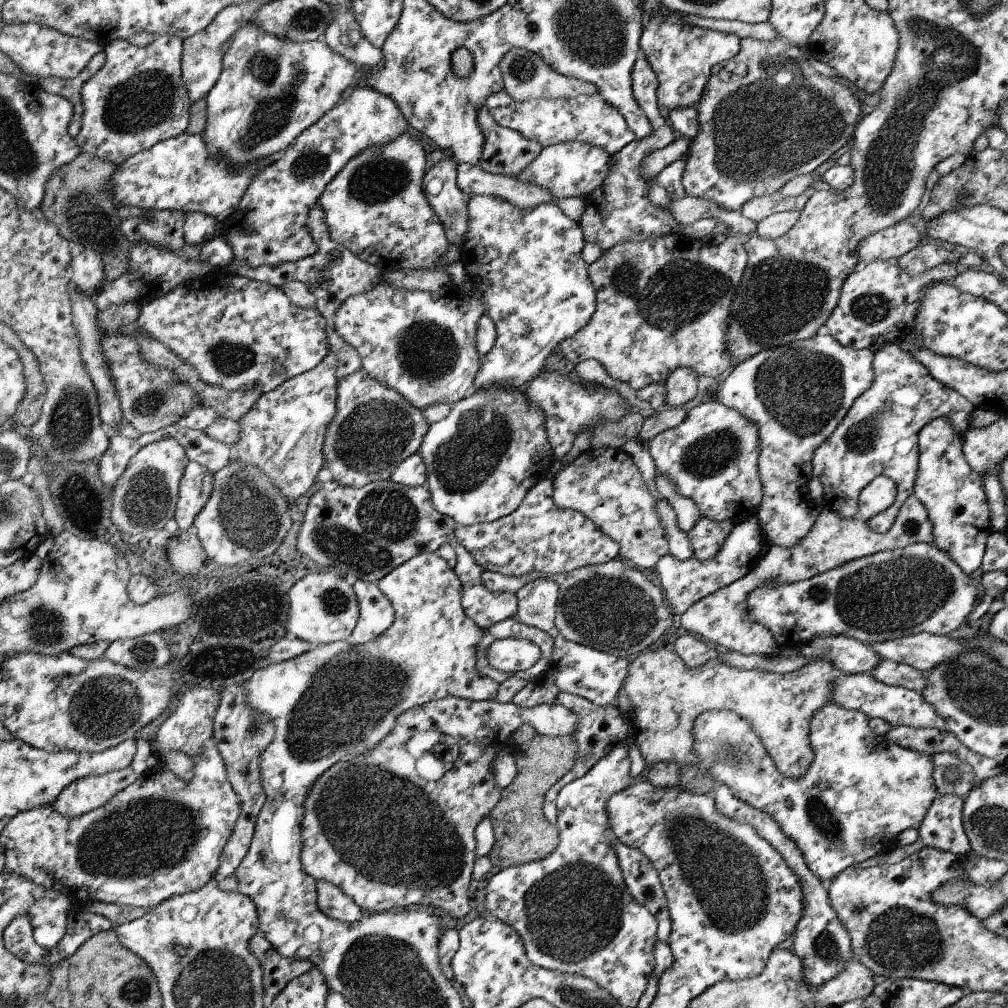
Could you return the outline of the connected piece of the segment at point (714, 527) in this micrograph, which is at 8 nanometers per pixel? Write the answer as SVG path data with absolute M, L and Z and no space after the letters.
M699 516L692 528L685 533L690 542L692 557L700 561L717 556L727 536L733 532L731 521L714 521Z

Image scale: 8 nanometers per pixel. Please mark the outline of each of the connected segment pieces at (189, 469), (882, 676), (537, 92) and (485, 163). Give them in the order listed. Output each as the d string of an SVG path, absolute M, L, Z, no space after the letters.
M189 461L178 484L175 520L187 530L212 489L212 473L197 461Z
M880 659L869 674L873 679L887 685L902 686L912 691L920 691L925 686L922 672L903 663Z
M520 49L509 50L498 62L504 90L517 102L532 101L535 99L572 99L579 95L590 95L596 92L597 87L591 83L560 75L550 67L538 54Z
M483 108L478 110L477 119L481 126L484 136L484 144L482 146L481 158L477 161L477 166L488 173L494 175L502 174L508 177L515 177L517 173L525 172L525 168L538 156L540 146L538 142L531 139L523 138L517 131L502 127L493 120L491 115Z

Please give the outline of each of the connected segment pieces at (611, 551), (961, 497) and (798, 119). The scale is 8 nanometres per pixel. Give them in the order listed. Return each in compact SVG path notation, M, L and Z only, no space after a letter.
M543 478L523 497L513 513L490 523L456 525L454 536L457 542L466 547L483 572L491 571L508 577L521 577L529 573L563 574L584 566L598 565L617 558L620 546L614 539L603 534L587 517L571 509L556 508L552 498L552 478Z
M939 417L931 426L918 434L918 467L919 482L914 482L913 496L922 502L928 518L933 526L934 546L941 552L947 553L949 558L966 574L971 574L982 564L982 556L987 537L993 532L990 527L989 511L982 480L979 474L974 473L962 453L962 434L957 433L948 419Z
M779 36L772 41L743 37L733 58L713 66L709 85L695 106L701 123L699 132L683 157L685 195L711 201L726 211L739 211L752 198L779 192L793 177L811 174L847 144L854 134L853 126L857 126L859 104L845 86L817 73L806 59L798 47Z

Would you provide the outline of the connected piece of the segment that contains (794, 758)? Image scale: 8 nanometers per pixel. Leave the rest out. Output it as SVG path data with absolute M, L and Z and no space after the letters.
M656 649L645 654L637 655L630 664L630 672L623 685L635 716L630 719L632 724L632 736L638 746L641 756L647 764L657 765L673 761L680 766L682 781L680 788L690 793L711 794L717 785L708 773L698 768L698 758L693 748L693 724L699 714L712 710L732 710L741 718L746 719L754 728L755 734L762 739L766 750L774 761L777 769L790 779L801 778L814 760L813 748L809 741L809 722L814 713L822 708L830 700L833 693L835 678L839 671L833 664L827 661L815 659L805 663L799 670L792 673L771 673L760 670L737 670L722 662L708 660L705 664L694 669L688 669L675 651Z

